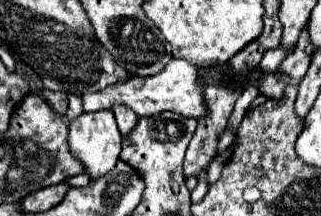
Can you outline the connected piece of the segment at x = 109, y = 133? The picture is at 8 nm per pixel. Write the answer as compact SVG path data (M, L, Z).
M96 111L96 113L82 113L78 119L70 123L70 135L68 145L72 155L84 165L84 173L90 175L90 179L98 179L112 171L112 167L120 159L122 149L122 135L116 127L116 119L112 111Z

